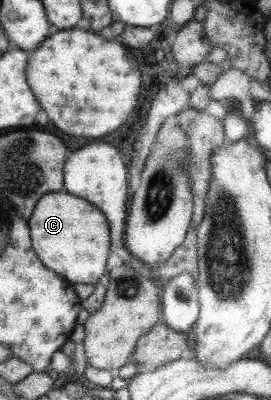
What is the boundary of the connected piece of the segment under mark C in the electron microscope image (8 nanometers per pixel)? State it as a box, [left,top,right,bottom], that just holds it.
[29,192,109,286]

